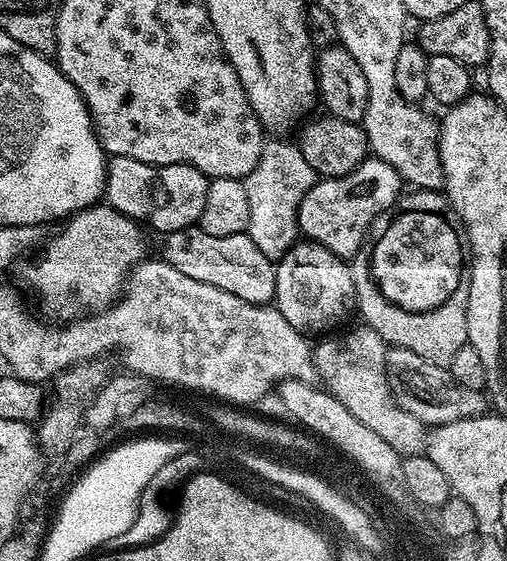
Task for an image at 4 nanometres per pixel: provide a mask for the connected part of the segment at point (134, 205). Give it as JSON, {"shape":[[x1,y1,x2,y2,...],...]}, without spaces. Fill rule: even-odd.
{"shape":[[113,156,106,163,104,198,108,205,139,224,150,222,162,236,193,226,201,219,209,187,210,179,188,164,153,166,132,160,132,156]]}

